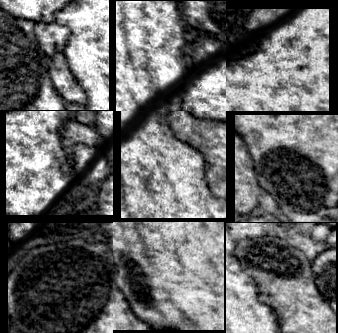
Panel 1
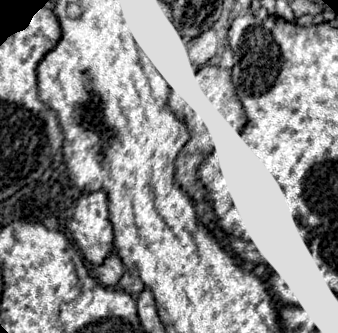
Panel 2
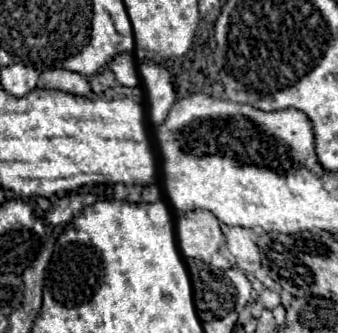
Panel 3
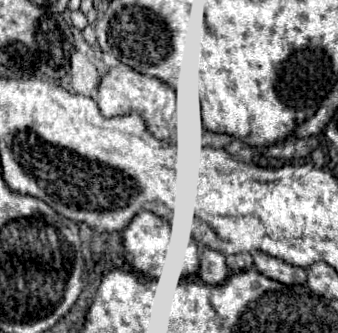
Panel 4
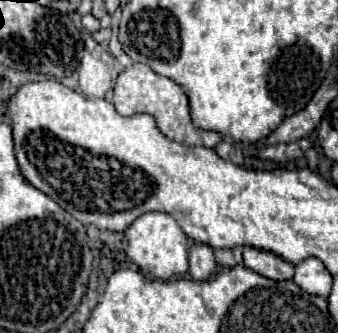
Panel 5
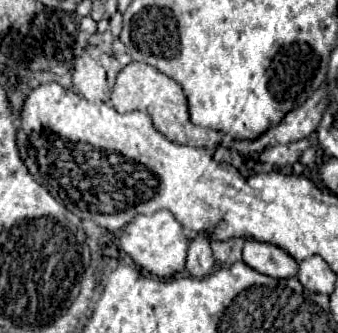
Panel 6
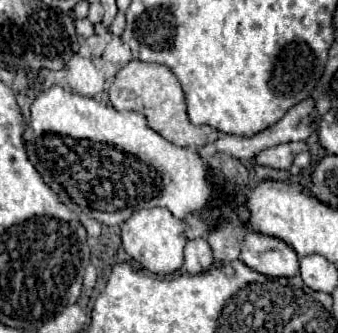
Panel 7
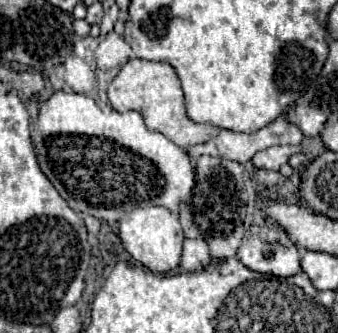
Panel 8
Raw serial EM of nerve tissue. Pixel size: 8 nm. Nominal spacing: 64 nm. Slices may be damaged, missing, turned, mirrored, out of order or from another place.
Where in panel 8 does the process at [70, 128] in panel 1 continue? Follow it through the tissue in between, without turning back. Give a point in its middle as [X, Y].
[196, 256]

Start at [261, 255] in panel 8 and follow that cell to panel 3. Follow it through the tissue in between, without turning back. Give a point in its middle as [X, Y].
[67, 81]

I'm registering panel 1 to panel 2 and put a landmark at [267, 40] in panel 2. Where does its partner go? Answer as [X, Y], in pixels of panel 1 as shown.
[319, 187]

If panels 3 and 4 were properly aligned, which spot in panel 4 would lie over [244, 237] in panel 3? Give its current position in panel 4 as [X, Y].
[81, 82]

